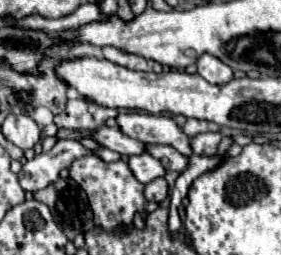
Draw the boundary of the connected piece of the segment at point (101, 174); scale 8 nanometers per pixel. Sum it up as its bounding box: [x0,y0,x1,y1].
[68,153,146,233]

